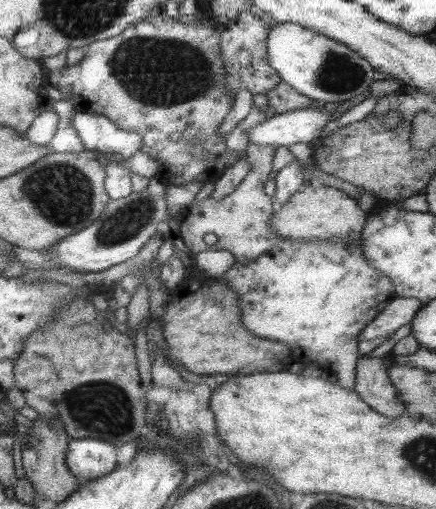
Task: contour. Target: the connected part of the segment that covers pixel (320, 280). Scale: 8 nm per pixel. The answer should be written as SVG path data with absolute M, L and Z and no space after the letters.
M336 238L306 242L278 239L260 257L250 263L233 263L224 276L211 282L226 283L239 295L243 326L252 335L274 339L288 347L302 348L304 353L309 354L314 362L324 368L324 372L335 373L336 383L340 387L353 390L355 365L359 356L358 334L395 297L391 280L376 270L364 257L360 239L348 243Z

